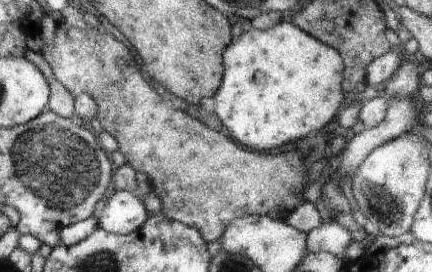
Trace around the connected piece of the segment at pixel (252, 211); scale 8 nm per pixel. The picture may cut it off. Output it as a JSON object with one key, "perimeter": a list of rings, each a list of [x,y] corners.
{"perimeter":[[[58,22],[55,30],[54,40],[50,43],[45,43],[41,48],[42,57],[46,60],[46,63],[52,68],[53,77],[56,78],[68,91],[72,94],[72,97],[76,99],[80,94],[88,94],[97,103],[97,118],[99,119],[104,131],[108,131],[120,145],[120,153],[126,157],[126,161],[140,173],[146,173],[152,181],[152,187],[154,187],[154,193],[161,199],[162,210],[161,213],[167,218],[173,219],[174,222],[180,222],[184,225],[193,227],[196,231],[200,232],[200,235],[204,238],[205,242],[216,241],[220,239],[224,233],[226,226],[236,219],[236,217],[246,216],[268,216],[275,220],[286,221],[286,217],[294,211],[294,208],[304,200],[303,193],[307,188],[308,179],[305,174],[307,163],[302,163],[302,157],[298,151],[289,151],[281,153],[280,155],[270,155],[269,153],[256,153],[256,151],[244,151],[242,147],[238,147],[232,139],[228,139],[226,135],[218,133],[218,131],[212,131],[208,129],[206,125],[202,125],[198,119],[192,119],[190,115],[178,111],[178,109],[172,109],[168,107],[162,97],[144,81],[142,73],[140,73],[140,67],[136,65],[136,61],[132,61],[132,53],[126,45],[122,45],[118,39],[114,39],[110,33],[100,33],[96,29],[92,29],[90,25],[84,26],[82,29],[77,27],[70,27],[66,22]]]}

